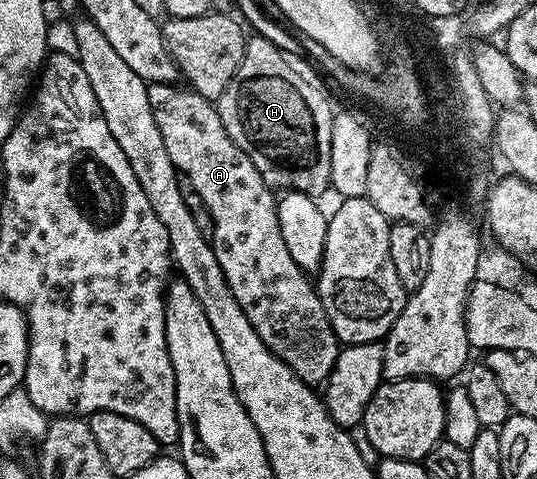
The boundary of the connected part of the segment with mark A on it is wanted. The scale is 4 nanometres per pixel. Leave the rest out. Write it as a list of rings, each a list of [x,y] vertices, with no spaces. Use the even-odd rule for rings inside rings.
[[[153,83],[147,91],[153,120],[161,128],[169,160],[197,188],[213,220],[209,241],[233,296],[237,296],[237,304],[249,316],[257,336],[282,362],[289,364],[303,383],[322,387],[333,372],[341,343],[329,324],[312,279],[307,279],[310,277],[285,248],[276,195],[265,184],[261,172],[253,168],[253,160],[225,132],[218,109],[208,99],[183,84]]]

